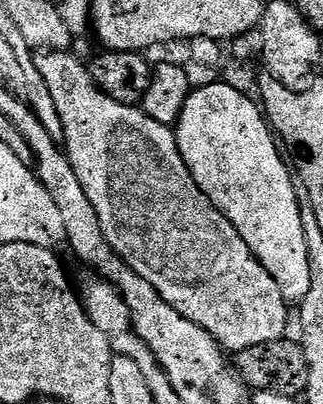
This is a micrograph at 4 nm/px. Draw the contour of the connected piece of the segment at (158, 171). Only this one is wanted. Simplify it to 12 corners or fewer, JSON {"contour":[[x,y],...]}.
{"contour":[[38,70],[110,246],[231,354],[288,302],[175,130]]}

